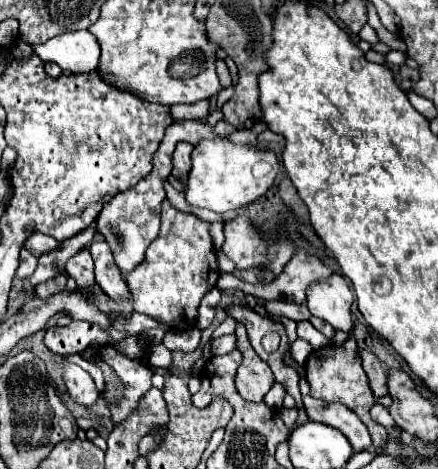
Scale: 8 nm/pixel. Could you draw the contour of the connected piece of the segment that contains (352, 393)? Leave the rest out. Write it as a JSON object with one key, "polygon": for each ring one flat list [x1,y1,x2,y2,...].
{"polygon":[[352,337,344,343,344,347,328,345,328,347,322,347,318,351,314,351,306,361,306,379,310,383,310,395,312,397,322,399,326,403,330,403,330,401,342,403,348,409,352,409,362,419,362,423,368,427,374,447,380,449,386,443,388,433,382,425,374,423,372,417,370,417,370,407,374,405,376,397,374,397,374,393,368,385,368,377,366,377,366,373,360,365,360,357,356,353,358,353,358,347,356,347,356,341]]}

